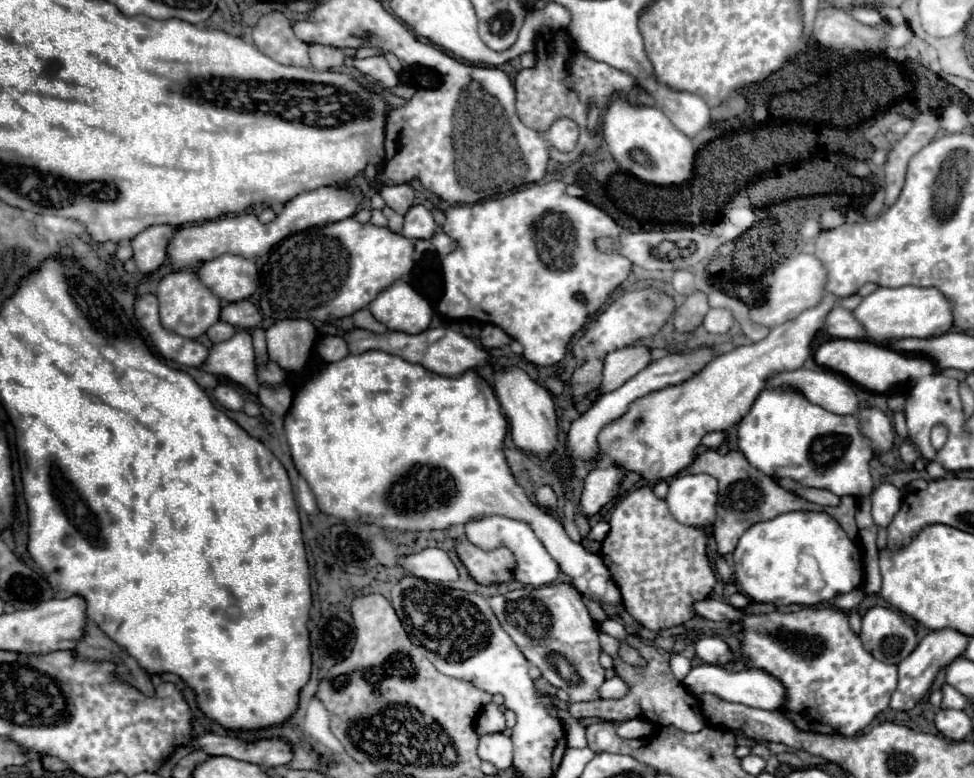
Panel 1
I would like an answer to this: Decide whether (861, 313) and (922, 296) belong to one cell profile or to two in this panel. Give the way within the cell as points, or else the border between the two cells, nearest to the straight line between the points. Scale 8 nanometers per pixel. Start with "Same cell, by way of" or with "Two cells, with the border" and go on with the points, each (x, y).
Same cell, by way of (914, 299)

